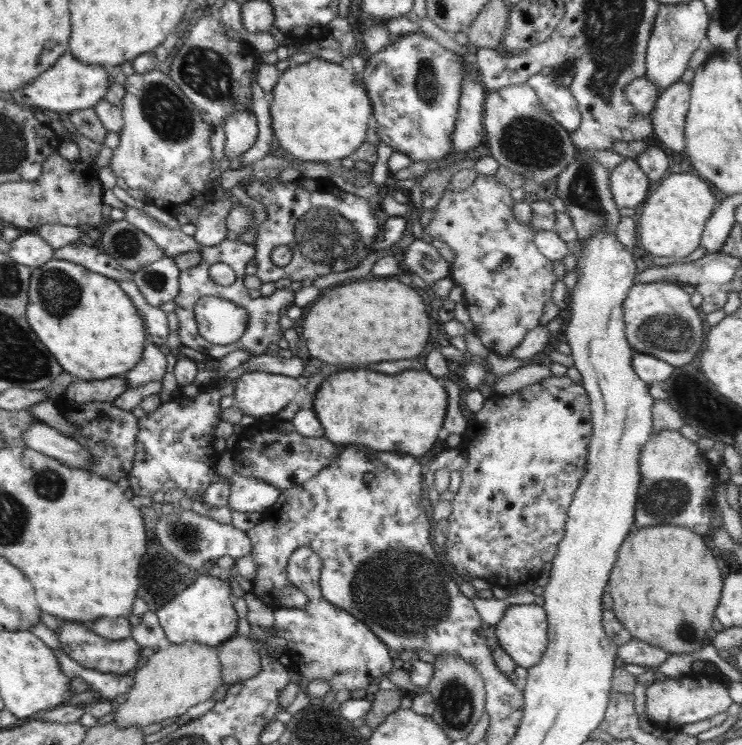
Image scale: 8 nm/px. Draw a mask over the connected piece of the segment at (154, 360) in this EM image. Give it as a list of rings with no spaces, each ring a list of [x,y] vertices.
[[[148,344],[144,348],[142,359],[124,374],[128,388],[142,388],[148,382],[160,382],[166,374],[167,361],[158,346]]]

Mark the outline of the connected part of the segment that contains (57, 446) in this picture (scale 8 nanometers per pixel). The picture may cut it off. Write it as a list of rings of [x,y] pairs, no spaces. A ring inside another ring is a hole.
[[[40,422],[22,433],[22,441],[24,446],[51,456],[70,468],[90,469],[94,464],[94,457],[78,441]]]

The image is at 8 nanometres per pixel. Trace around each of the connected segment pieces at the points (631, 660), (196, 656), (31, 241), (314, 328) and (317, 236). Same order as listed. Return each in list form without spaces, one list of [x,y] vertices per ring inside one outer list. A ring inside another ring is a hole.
[[[636,638],[618,646],[618,656],[626,667],[635,671],[662,664],[668,657],[668,652],[658,646],[652,646]]]
[[[192,640],[157,649],[148,657],[146,664],[137,666],[131,674],[134,683],[130,692],[126,693],[126,701],[115,704],[113,709],[113,722],[120,728],[142,728],[168,718],[180,717],[191,706],[212,698],[216,688],[222,685],[222,664],[218,660],[218,650]]]
[[[23,232],[10,242],[8,255],[18,264],[38,268],[53,258],[55,250],[35,232]]]
[[[384,278],[338,286],[322,296],[302,322],[302,338],[310,356],[330,364],[378,364],[416,358],[430,338],[430,318],[422,296],[410,286]]]
[[[300,177],[292,181],[244,179],[243,188],[250,198],[264,204],[267,216],[257,227],[255,235],[255,260],[262,283],[275,283],[280,279],[316,281],[330,272],[352,270],[370,254],[370,248],[381,238],[378,227],[378,209],[370,198],[356,196],[339,189],[330,180]],[[276,246],[289,246],[292,259],[286,266],[272,262],[272,250]]]

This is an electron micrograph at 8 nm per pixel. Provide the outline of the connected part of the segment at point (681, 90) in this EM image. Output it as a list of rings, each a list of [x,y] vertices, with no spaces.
[[[676,82],[662,93],[654,103],[649,120],[653,136],[674,154],[683,154],[685,150],[685,118],[689,108],[691,84]]]

